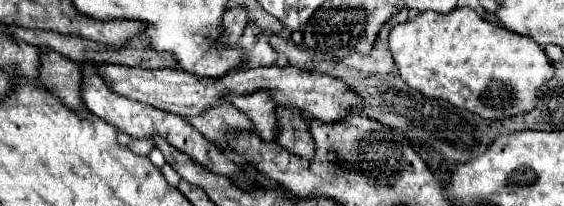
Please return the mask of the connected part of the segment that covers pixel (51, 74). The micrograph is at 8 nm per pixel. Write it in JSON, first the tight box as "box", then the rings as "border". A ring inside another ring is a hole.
{"box":[39,48,81,108],"border":[[[39,48],[39,82],[55,96],[65,100],[69,108],[77,108],[77,92],[81,86],[79,64],[51,48]]]}

